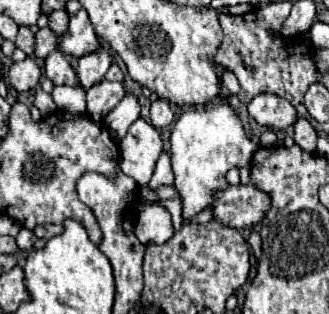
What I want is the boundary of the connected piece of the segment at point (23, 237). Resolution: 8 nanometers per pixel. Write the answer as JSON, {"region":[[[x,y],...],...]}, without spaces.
{"region":[[[20,229],[20,233],[16,235],[16,245],[18,245],[18,249],[22,249],[22,251],[30,251],[32,249],[32,245],[34,245],[34,241],[36,241],[36,235],[30,231],[30,229]]]}

